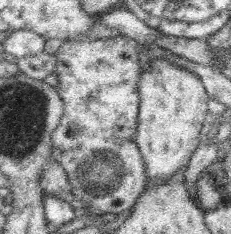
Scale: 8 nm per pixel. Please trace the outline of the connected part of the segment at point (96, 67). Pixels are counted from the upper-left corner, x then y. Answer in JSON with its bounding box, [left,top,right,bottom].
[53,35,150,215]

